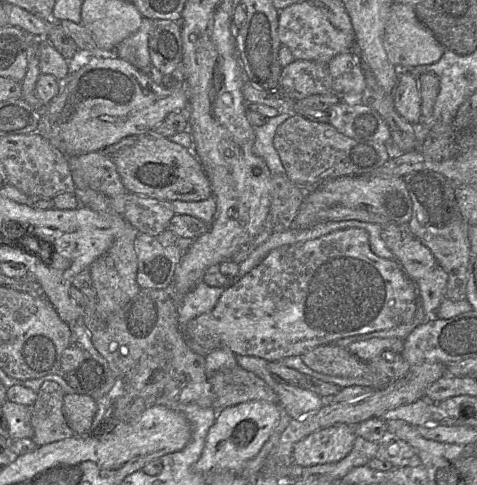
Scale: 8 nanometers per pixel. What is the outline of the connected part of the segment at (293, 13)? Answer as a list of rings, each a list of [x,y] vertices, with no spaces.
[[[313,2],[294,3],[282,9],[278,15],[277,33],[282,46],[289,48],[295,60],[329,63],[336,55],[353,50],[353,34],[335,28]]]

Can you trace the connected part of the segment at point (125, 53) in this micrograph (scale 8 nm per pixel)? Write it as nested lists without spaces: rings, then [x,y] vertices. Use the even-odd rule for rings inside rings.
[[[143,17],[139,29],[115,48],[117,57],[128,61],[146,75],[151,66],[148,42],[153,28],[153,20]]]

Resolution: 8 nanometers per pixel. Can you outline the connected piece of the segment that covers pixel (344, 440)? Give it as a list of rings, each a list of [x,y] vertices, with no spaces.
[[[336,424],[315,431],[296,442],[292,458],[300,466],[337,462],[353,449],[357,439],[354,426]]]

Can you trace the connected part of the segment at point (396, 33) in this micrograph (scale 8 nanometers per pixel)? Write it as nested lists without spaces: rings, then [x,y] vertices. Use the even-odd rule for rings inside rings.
[[[393,3],[391,6],[385,26],[384,47],[389,60],[398,69],[433,64],[441,58],[445,50],[432,31],[419,21],[415,7],[400,3]]]

